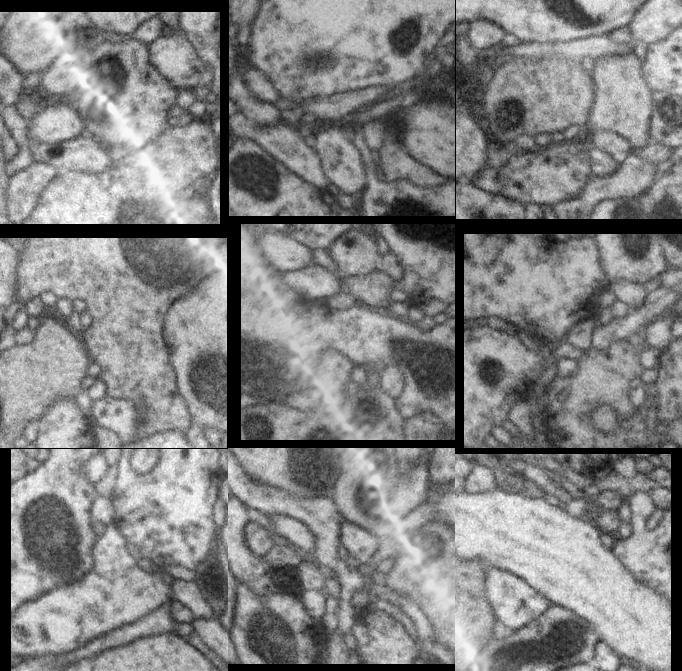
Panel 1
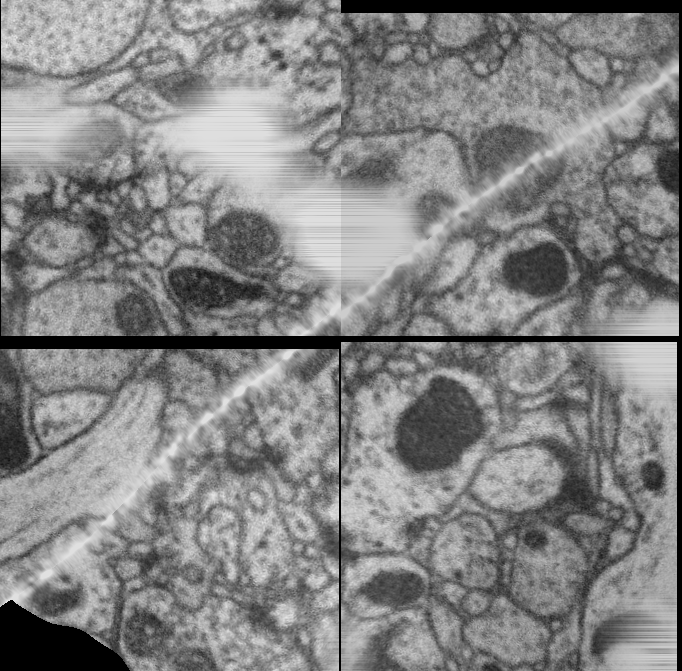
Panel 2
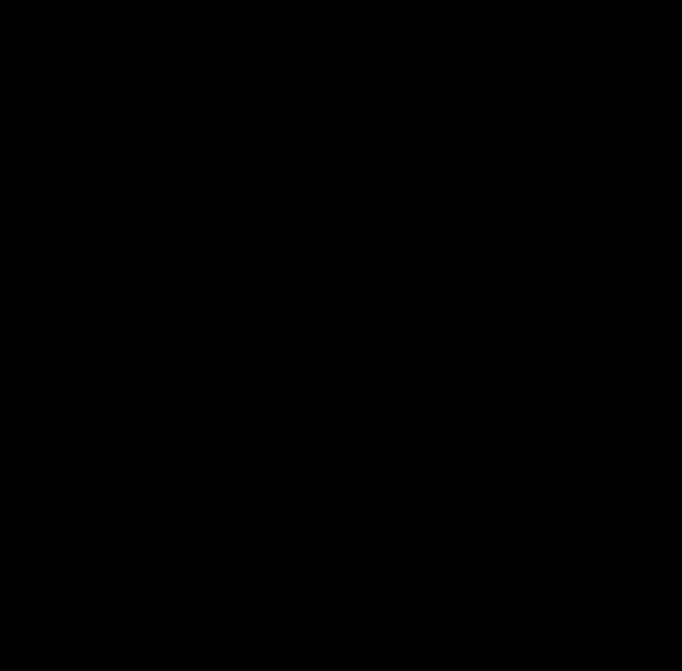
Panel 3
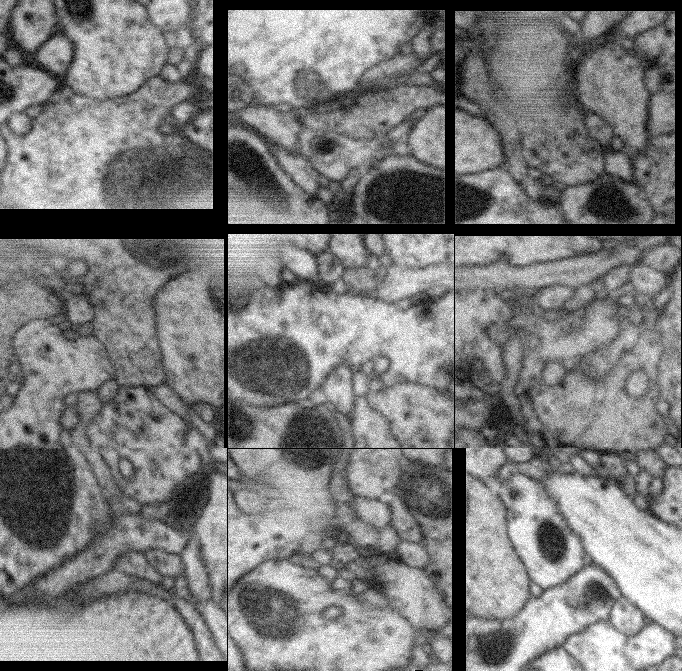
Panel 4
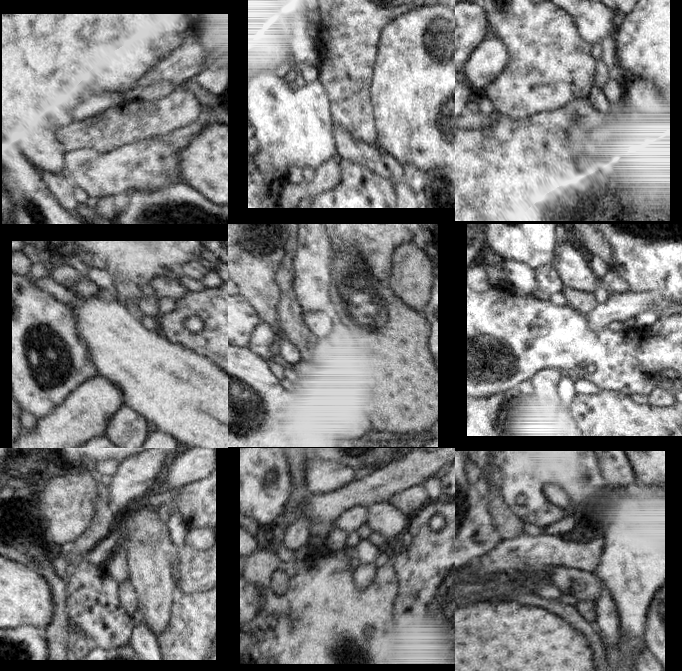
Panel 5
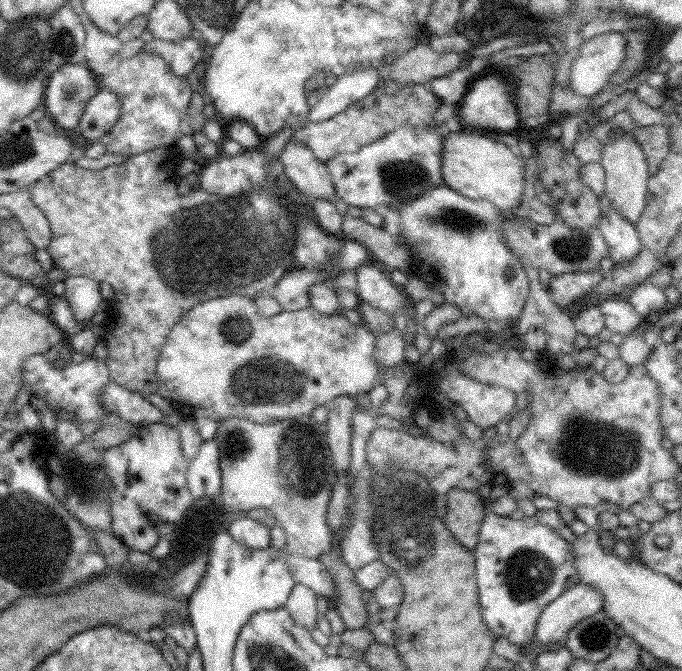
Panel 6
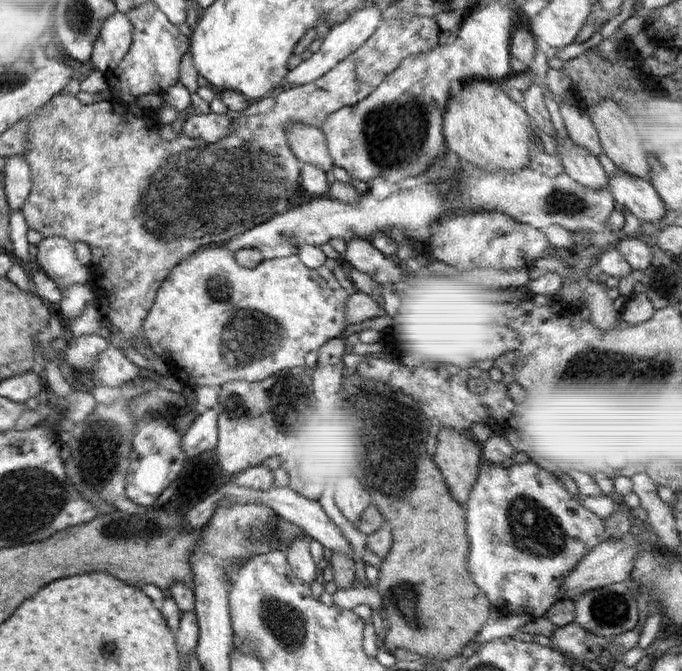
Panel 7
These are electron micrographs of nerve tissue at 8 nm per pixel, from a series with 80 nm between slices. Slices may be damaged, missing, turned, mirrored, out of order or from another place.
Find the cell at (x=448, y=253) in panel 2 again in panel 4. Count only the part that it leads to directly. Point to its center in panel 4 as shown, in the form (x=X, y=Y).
(x=306, y=267)

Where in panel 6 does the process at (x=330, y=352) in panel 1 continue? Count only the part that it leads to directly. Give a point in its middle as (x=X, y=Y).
(x=340, y=413)

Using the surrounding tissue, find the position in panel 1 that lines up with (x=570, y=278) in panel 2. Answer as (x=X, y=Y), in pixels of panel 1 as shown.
(x=254, y=148)

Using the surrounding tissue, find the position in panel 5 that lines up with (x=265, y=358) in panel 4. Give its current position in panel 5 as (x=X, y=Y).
(x=479, y=349)

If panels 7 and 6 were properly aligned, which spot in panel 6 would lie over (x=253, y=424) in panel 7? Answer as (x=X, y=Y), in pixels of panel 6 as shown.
(x=256, y=469)

